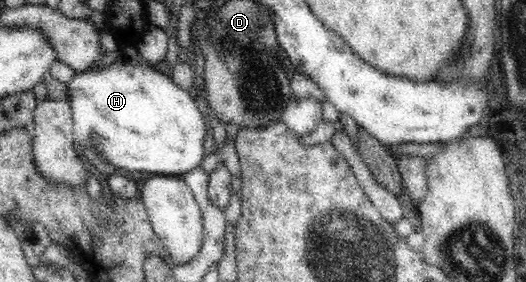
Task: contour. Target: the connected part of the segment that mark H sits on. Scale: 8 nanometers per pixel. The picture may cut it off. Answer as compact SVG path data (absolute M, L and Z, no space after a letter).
M125 45L121 48L128 62L125 65L103 66L97 70L89 69L77 72L75 77L66 83L69 86L70 103L73 111L73 136L81 145L91 146L97 155L99 151L105 161L112 164L119 172L145 172L161 176L183 177L193 169L200 168L205 157L203 141L207 137L207 125L203 113L197 107L195 98L187 89L181 89L172 78L159 74L140 58L136 45Z

